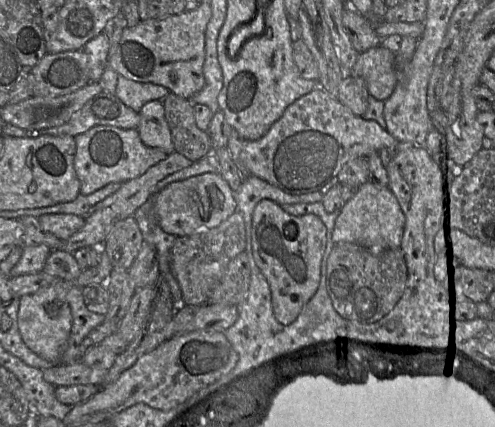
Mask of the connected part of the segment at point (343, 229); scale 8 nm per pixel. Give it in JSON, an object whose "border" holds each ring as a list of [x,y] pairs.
{"border":[[[367,181],[359,187],[351,199],[343,203],[332,231],[332,240],[335,244],[339,242],[357,243],[370,250],[400,248],[404,224],[404,214],[392,191],[387,186]]]}

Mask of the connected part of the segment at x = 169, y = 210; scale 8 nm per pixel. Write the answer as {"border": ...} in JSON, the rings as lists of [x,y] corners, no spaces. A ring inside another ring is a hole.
{"border":[[[205,173],[173,182],[153,195],[153,217],[168,234],[189,236],[219,226],[236,212],[236,201],[228,183],[217,173]]]}

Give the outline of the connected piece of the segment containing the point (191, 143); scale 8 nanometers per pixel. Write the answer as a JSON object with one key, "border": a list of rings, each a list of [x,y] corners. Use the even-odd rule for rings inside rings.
{"border":[[[169,93],[162,103],[175,152],[193,163],[204,158],[212,150],[212,144],[208,133],[196,125],[194,104],[173,93]]]}

